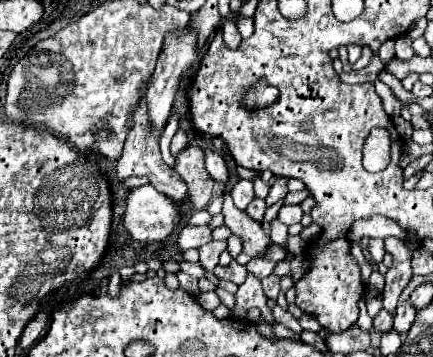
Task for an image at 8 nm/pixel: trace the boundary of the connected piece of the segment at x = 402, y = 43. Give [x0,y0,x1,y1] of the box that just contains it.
[395,35,413,59]

